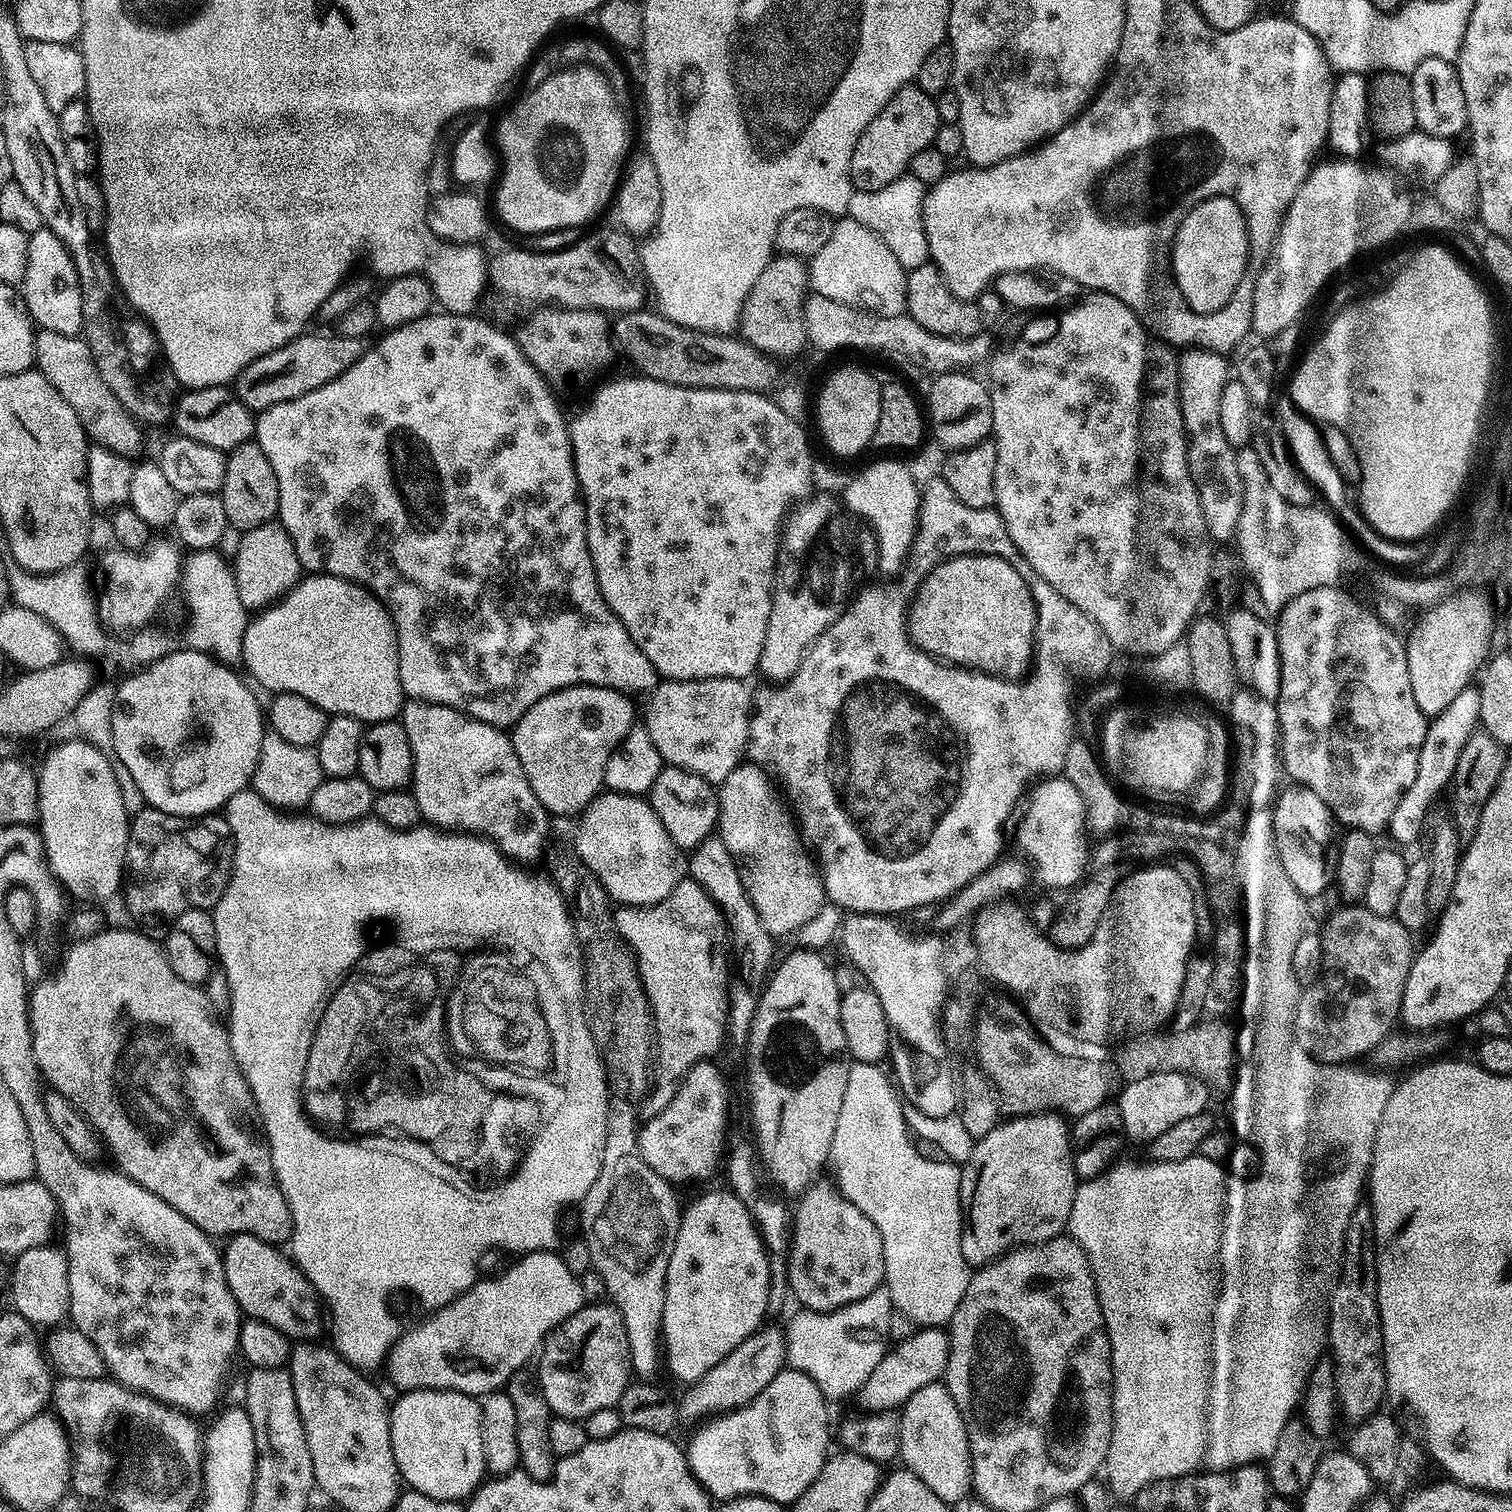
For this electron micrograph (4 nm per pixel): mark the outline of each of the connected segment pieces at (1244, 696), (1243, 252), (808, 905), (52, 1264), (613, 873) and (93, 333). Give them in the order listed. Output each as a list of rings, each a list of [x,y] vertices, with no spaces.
[[[1244,686],[1233,694],[1232,701],[1226,706],[1226,712],[1232,719],[1230,736],[1234,741],[1234,756],[1244,756],[1244,760],[1248,760],[1243,769],[1248,776],[1248,780],[1246,779],[1248,803],[1252,808],[1269,807],[1275,801],[1281,787],[1280,776],[1282,780],[1280,724],[1276,705]]]
[[[1211,196],[1202,203],[1188,209],[1181,220],[1172,242],[1172,260],[1170,271],[1173,275],[1175,289],[1184,299],[1185,307],[1192,312],[1204,315],[1216,313],[1235,294],[1238,285],[1246,278],[1248,258],[1251,253],[1251,236],[1248,223],[1241,208],[1228,196]]]
[[[755,762],[740,763],[718,786],[720,797],[718,838],[726,846],[726,850],[730,850],[730,854],[736,860],[736,865],[740,867],[740,877],[744,888],[748,891],[754,910],[758,910],[758,918],[762,918],[762,926],[766,926],[766,930],[772,937],[781,938],[780,936],[791,937],[799,928],[806,926],[806,922],[810,922],[810,918],[814,918],[814,914],[822,910],[826,897],[821,869],[785,797],[781,795],[778,788],[778,793],[776,793],[775,787],[777,788],[777,785],[767,767]]]
[[[51,1243],[34,1246],[21,1256],[15,1257],[12,1268],[12,1304],[11,1307],[26,1318],[33,1326],[48,1324],[60,1326],[65,1323],[70,1306],[70,1278],[68,1277],[68,1259],[63,1247],[52,1248]]]
[[[604,792],[585,809],[581,815],[580,828],[576,834],[574,850],[582,858],[583,864],[602,882],[608,896],[622,906],[657,904],[669,896],[678,882],[687,875],[687,857],[670,838],[658,814],[645,797],[622,795],[618,792]]]
[[[12,170],[18,172],[15,183],[22,186],[30,199],[46,200],[34,202],[38,210],[42,210],[44,227],[49,228],[66,246],[70,258],[74,262],[74,270],[78,270],[78,286],[82,290],[82,314],[84,315],[84,331],[82,339],[90,346],[90,354],[94,354],[94,366],[98,366],[98,374],[110,390],[122,402],[122,406],[137,421],[145,420],[148,424],[160,424],[173,419],[173,407],[178,397],[176,376],[164,359],[160,348],[160,340],[152,330],[151,323],[133,311],[131,302],[124,296],[120,284],[116,280],[114,270],[108,265],[108,257],[94,241],[94,234],[86,222],[86,213],[78,199],[78,186],[68,186],[62,180],[62,190],[44,190],[44,178],[40,170]]]

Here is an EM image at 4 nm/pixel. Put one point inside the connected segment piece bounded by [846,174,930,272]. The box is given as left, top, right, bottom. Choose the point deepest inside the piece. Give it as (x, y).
(894, 213)

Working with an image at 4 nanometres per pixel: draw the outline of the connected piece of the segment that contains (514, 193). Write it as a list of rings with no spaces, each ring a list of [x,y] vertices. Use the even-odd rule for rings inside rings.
[[[583,66],[561,67],[557,71],[529,96],[522,97],[501,118],[496,132],[494,128],[494,140],[502,157],[496,208],[516,232],[552,232],[555,228],[576,228],[586,223],[595,212],[602,211],[607,204],[609,207],[630,155],[628,120],[616,105],[617,97],[604,75],[597,68]]]

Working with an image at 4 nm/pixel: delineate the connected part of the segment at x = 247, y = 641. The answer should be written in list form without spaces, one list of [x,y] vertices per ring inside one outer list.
[[[308,574],[291,588],[284,596],[267,608],[257,611],[251,617],[242,638],[242,654],[240,655],[243,667],[248,667],[247,675],[253,681],[257,680],[264,688],[269,688],[269,693],[289,692],[290,694],[302,694],[302,698],[310,698],[314,706],[322,711],[337,716],[353,716],[361,722],[379,722],[382,720],[394,720],[399,717],[405,703],[406,697],[402,690],[400,681],[400,667],[398,666],[398,638],[396,627],[392,621],[392,615],[384,608],[384,603],[368,589],[353,580],[343,580],[337,576],[325,576],[323,574]]]

